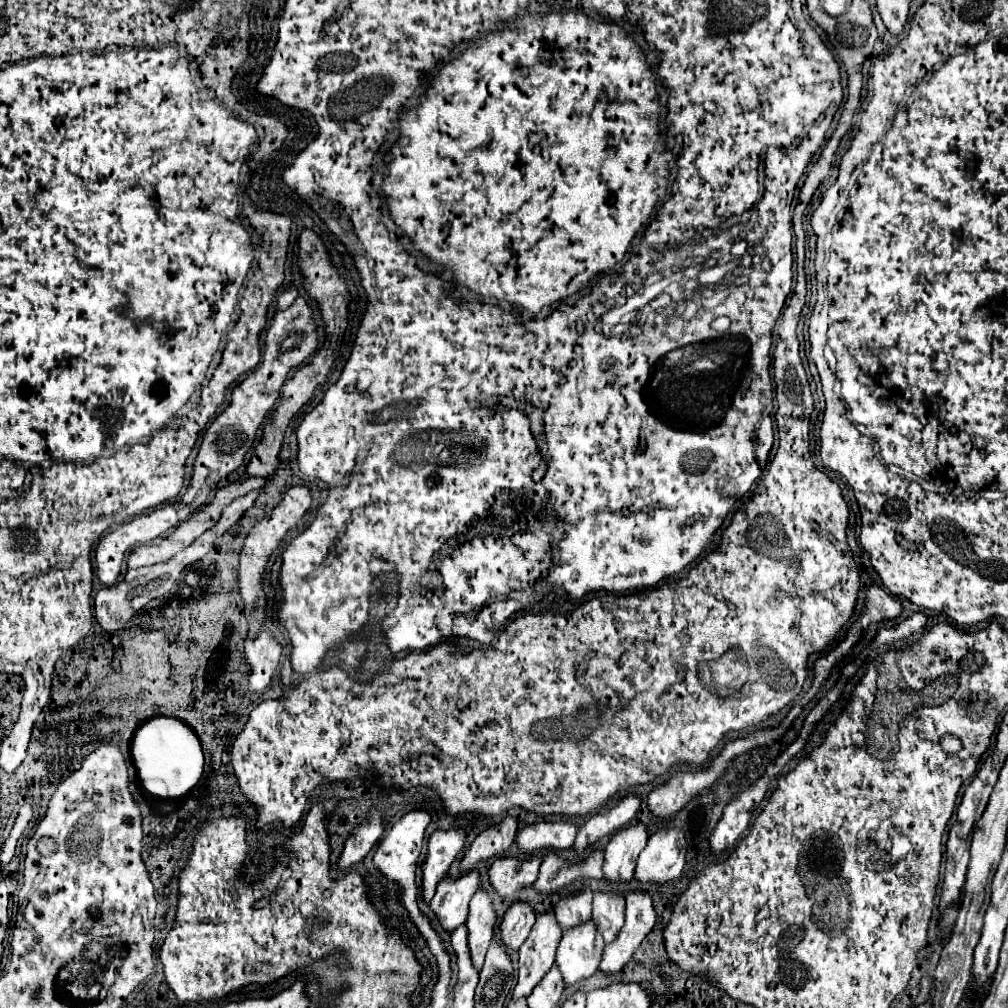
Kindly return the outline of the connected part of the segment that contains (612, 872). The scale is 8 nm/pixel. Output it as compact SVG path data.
M634 825L618 831L604 849L604 879L612 885L628 883L634 877L634 867L640 851L646 847L648 829Z

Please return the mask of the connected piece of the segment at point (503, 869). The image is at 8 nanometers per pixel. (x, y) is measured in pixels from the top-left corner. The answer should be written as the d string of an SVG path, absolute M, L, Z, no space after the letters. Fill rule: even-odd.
M502 857L496 859L488 871L490 885L500 895L508 899L512 893L518 893L524 887L530 887L538 877L540 857Z

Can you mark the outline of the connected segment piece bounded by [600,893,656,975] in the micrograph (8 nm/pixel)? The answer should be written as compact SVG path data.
M628 893L626 895L626 923L616 937L616 943L606 945L600 971L604 975L620 973L634 957L638 947L644 943L646 935L656 925L656 913L652 899L646 893Z

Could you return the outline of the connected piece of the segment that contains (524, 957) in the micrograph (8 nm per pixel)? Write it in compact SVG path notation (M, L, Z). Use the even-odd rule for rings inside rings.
M544 913L536 917L534 927L518 953L518 983L514 987L514 999L528 997L542 981L542 977L550 971L560 937L562 931L556 923L554 913Z

